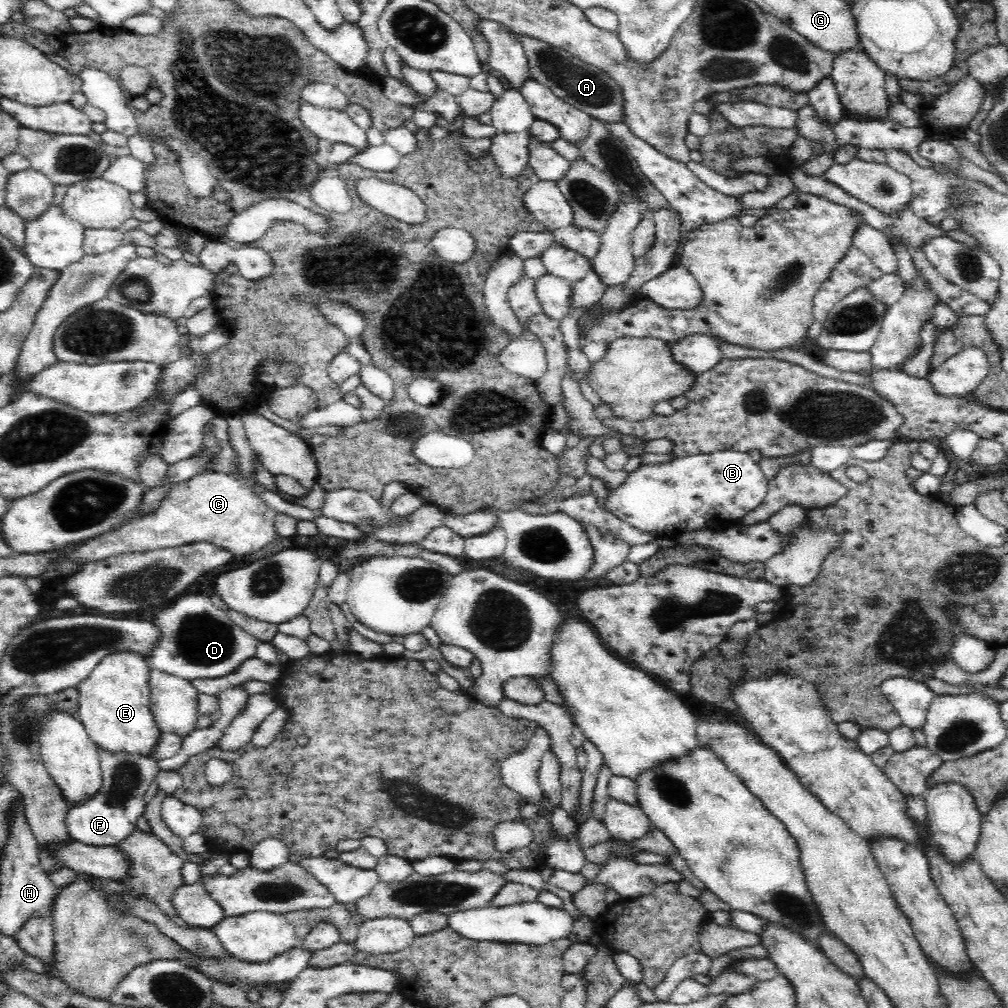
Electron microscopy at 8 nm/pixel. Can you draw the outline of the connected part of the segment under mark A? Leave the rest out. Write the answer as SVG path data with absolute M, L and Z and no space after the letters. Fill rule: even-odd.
M518 33L517 37L526 53L531 78L547 86L558 98L570 106L591 117L606 123L624 123L624 114L626 114L624 91L622 91L620 83L606 71L570 54L570 51L556 48L540 38L534 38L534 36L524 33Z

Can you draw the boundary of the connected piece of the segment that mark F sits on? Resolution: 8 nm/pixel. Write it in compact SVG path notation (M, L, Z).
M99 751L104 786L98 796L69 809L67 829L74 841L86 846L118 846L137 829L136 822L146 814L146 790L155 780L159 767L155 759L108 755Z

